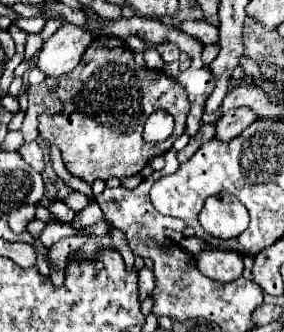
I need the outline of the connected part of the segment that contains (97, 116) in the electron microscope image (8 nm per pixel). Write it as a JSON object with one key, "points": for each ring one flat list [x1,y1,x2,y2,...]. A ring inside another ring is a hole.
{"points":[[98,36,84,52,80,64,66,74,68,82,60,84,60,78,56,78,52,90,64,102,64,112,56,118,38,116,38,132,48,144,60,148,66,170,88,184,96,178,108,180,112,176,134,176,152,158,168,152,174,140,186,130,186,116,190,110,186,88,180,82,162,76,162,72,136,66,132,50,122,40],[154,110,170,110,176,128,168,140,148,144,142,138,142,130,146,118]]}

